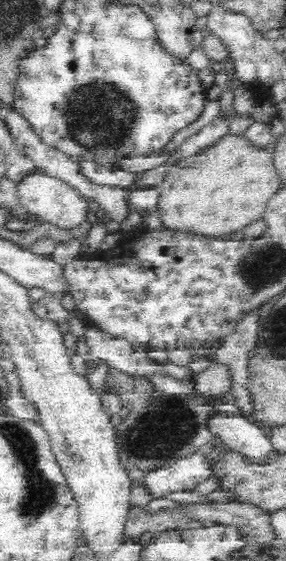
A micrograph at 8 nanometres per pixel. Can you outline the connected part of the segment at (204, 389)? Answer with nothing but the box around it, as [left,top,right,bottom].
[117,364,232,472]

